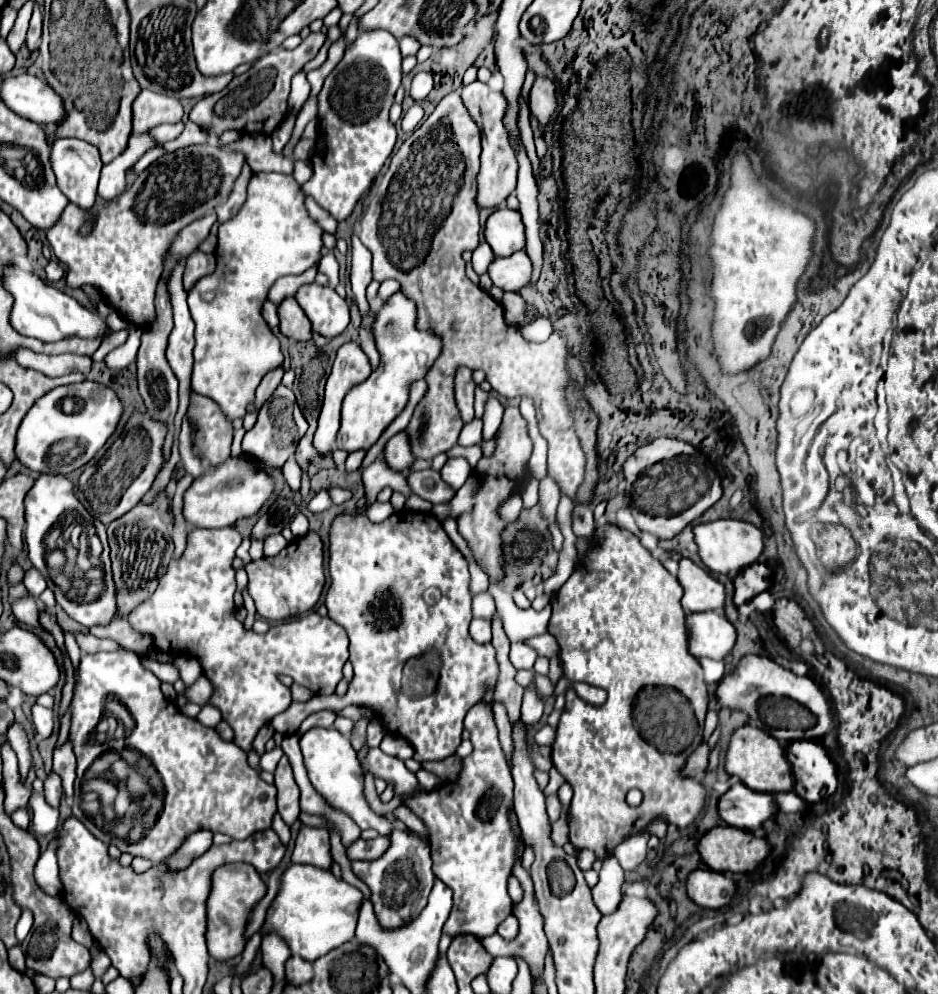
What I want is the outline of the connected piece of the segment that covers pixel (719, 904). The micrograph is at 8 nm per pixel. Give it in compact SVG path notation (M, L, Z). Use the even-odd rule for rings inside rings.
M695 870L687 878L689 898L703 908L725 908L731 904L737 884L715 870Z

